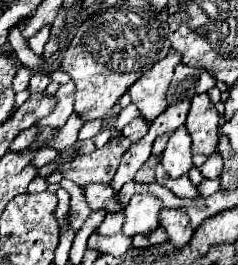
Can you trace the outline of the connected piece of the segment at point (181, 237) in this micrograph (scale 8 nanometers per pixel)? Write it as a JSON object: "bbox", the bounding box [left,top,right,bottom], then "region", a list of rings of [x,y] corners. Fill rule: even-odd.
{"bbox":[158,207,194,249],"region":[[[164,207],[164,209],[160,209],[160,217],[158,219],[160,219],[160,225],[168,231],[170,241],[178,249],[184,247],[190,241],[194,229],[190,225],[190,219],[188,219],[186,211],[182,211],[182,209],[166,209]]]}

